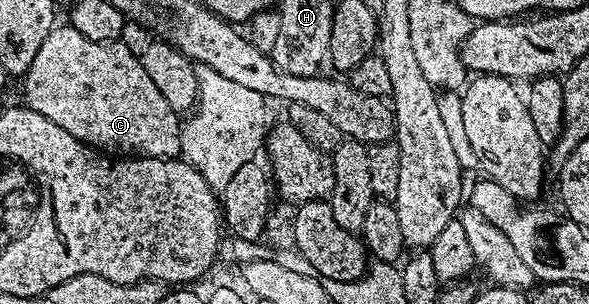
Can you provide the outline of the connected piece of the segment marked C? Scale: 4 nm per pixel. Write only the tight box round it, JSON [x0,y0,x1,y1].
[22,26,182,158]

